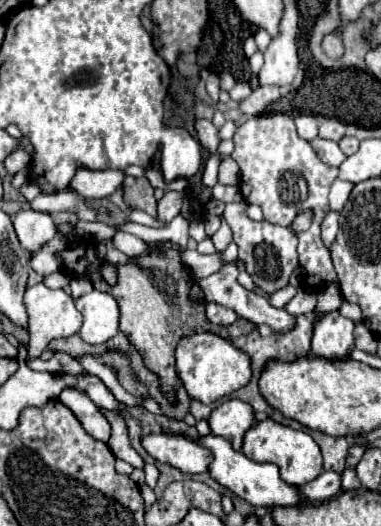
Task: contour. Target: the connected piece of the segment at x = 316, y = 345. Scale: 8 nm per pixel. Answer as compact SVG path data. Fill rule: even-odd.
M339 311L315 315L311 353L325 359L345 359L353 349L353 327L355 323L341 317Z

